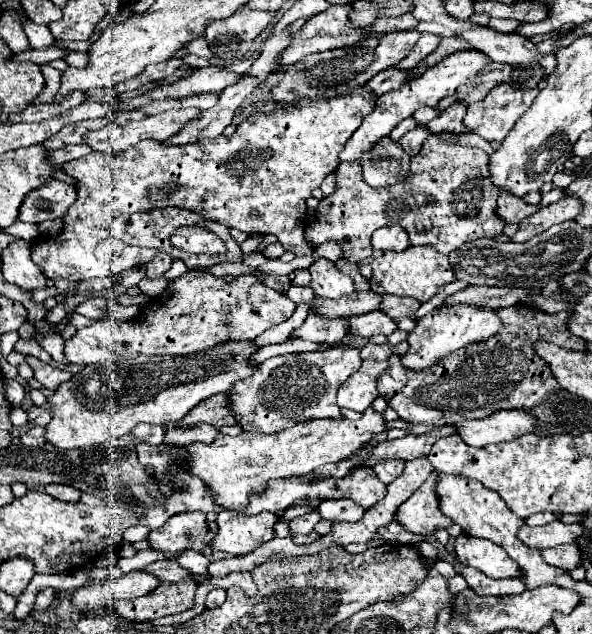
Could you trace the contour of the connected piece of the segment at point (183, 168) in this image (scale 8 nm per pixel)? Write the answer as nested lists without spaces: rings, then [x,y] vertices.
[[[366,85],[362,87],[356,87],[350,95],[346,97],[338,97],[338,99],[330,99],[330,101],[310,101],[310,99],[302,99],[298,101],[298,107],[294,105],[286,105],[286,109],[274,109],[272,113],[268,115],[262,115],[262,113],[254,113],[252,117],[248,117],[232,137],[226,137],[226,135],[220,135],[216,139],[200,139],[192,145],[182,145],[182,147],[164,147],[160,145],[158,141],[142,141],[138,145],[134,145],[132,149],[124,151],[118,155],[110,155],[106,153],[98,153],[98,151],[92,151],[88,153],[86,157],[82,159],[74,159],[74,161],[68,161],[68,163],[62,163],[62,171],[70,177],[74,177],[78,181],[78,199],[76,203],[66,211],[64,215],[64,229],[60,235],[56,237],[38,237],[36,241],[32,241],[32,259],[34,263],[44,271],[44,275],[48,279],[68,279],[68,281],[86,281],[86,279],[106,279],[106,277],[112,277],[112,275],[118,275],[122,273],[124,269],[130,269],[130,267],[136,267],[136,265],[144,265],[148,263],[156,253],[158,249],[146,249],[146,247],[132,247],[120,239],[116,239],[114,235],[110,235],[110,229],[106,227],[108,223],[108,217],[116,217],[118,213],[136,213],[136,211],[150,211],[150,209],[164,209],[164,207],[180,207],[180,209],[188,209],[188,211],[196,211],[198,215],[202,215],[204,219],[210,219],[210,221],[218,221],[218,223],[236,223],[232,227],[238,227],[238,223],[242,223],[242,231],[244,233],[258,233],[258,235],[276,235],[278,241],[284,245],[284,249],[292,251],[294,255],[312,255],[312,245],[304,239],[304,227],[306,227],[306,201],[312,197],[312,191],[320,187],[320,183],[324,181],[324,177],[332,171],[336,171],[340,159],[340,151],[342,147],[346,145],[346,141],[350,139],[350,135],[360,127],[362,119],[374,109],[374,103],[376,103],[376,97],[366,89]]]

